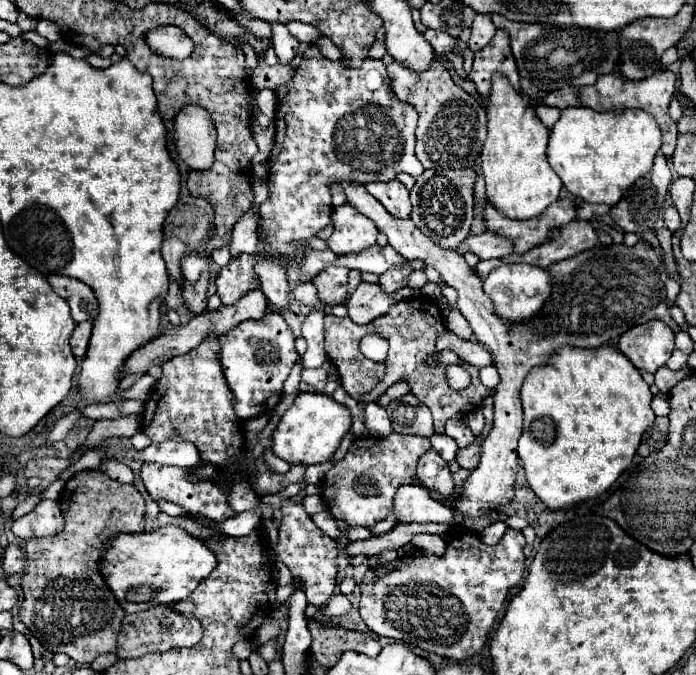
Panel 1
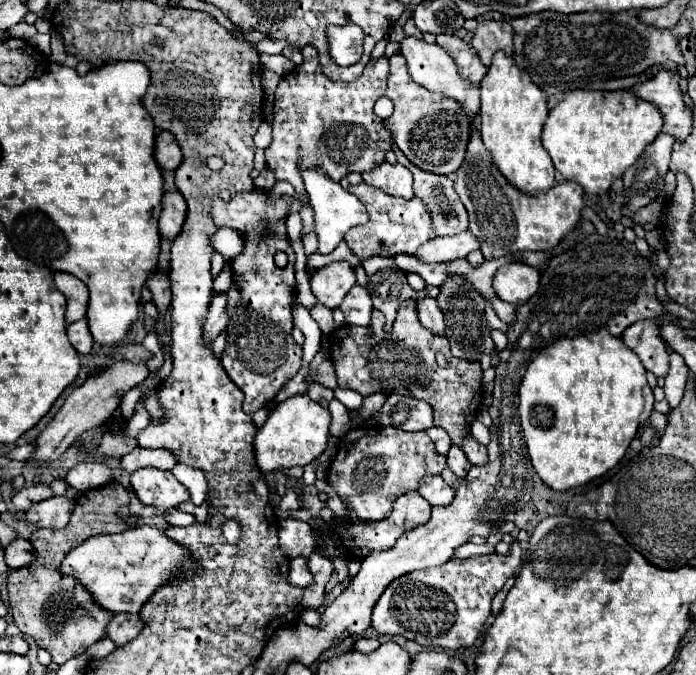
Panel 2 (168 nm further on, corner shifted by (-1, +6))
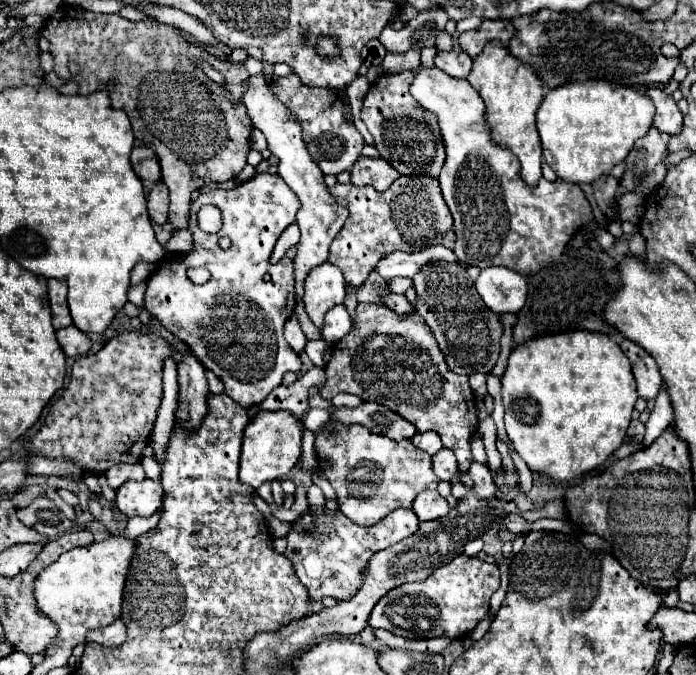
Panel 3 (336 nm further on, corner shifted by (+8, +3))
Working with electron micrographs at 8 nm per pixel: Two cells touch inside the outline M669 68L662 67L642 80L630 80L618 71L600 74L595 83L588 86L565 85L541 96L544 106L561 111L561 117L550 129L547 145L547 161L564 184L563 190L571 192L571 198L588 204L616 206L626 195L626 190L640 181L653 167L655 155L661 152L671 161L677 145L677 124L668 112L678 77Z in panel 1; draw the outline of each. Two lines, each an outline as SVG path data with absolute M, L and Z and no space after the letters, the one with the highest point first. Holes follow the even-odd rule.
M662 67L656 70L651 76L642 78L642 80L630 80L622 76L618 71L608 74L600 74L595 83L588 86L572 86L565 85L552 90L551 93L546 93L541 96L540 102L544 106L552 106L559 111L566 111L569 107L588 107L593 108L597 112L620 111L627 108L640 108L647 114L650 114L657 121L657 125L662 133L662 145L660 152L666 155L671 161L677 145L678 131L677 124L668 112L669 102L671 102L673 92L677 87L678 77L669 68Z
M569 107L561 111L561 117L550 129L547 145L547 161L564 184L563 190L571 192L571 198L588 204L616 206L626 195L626 190L640 181L653 167L655 155L662 145L661 129L657 121L640 108L620 111L597 112L588 107Z

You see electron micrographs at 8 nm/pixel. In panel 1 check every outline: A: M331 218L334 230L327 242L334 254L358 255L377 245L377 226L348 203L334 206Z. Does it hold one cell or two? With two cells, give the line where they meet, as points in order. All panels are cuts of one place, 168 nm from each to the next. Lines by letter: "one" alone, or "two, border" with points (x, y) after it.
A: one

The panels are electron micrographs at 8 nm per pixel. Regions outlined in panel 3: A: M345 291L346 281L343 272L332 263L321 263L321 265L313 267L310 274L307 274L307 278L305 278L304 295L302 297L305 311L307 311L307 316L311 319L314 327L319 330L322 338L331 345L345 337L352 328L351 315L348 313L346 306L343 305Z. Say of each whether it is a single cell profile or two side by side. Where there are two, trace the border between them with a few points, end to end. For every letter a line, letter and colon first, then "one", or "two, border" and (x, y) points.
A: two, border (343, 303), (335, 304), (324, 315), (321, 332)

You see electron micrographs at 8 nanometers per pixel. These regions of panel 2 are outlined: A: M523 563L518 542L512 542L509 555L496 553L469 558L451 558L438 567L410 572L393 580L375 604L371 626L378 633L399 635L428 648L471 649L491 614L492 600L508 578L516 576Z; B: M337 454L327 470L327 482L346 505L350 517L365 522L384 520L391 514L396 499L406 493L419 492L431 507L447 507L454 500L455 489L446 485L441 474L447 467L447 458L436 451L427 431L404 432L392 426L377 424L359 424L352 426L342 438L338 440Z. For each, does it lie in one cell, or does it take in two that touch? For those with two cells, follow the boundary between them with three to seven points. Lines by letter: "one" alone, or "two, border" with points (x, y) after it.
A: one
B: two, border (440, 475), (428, 475), (419, 484), (417, 491)

